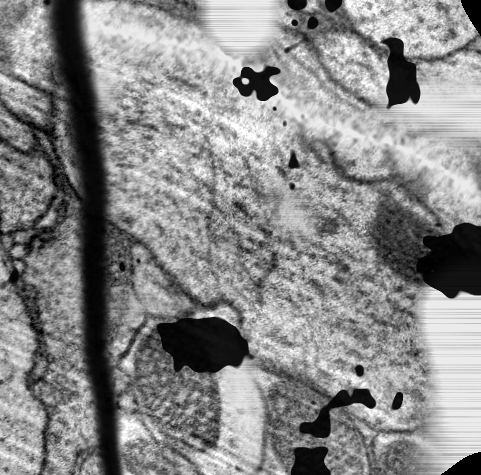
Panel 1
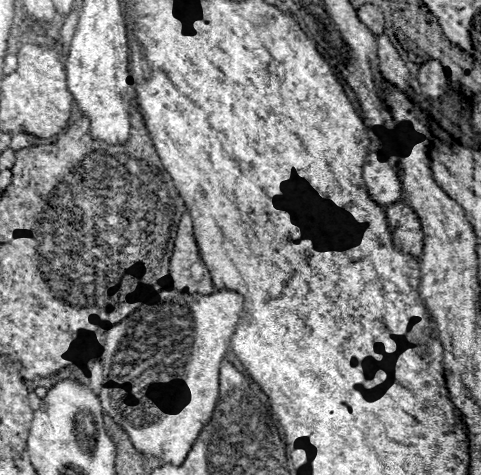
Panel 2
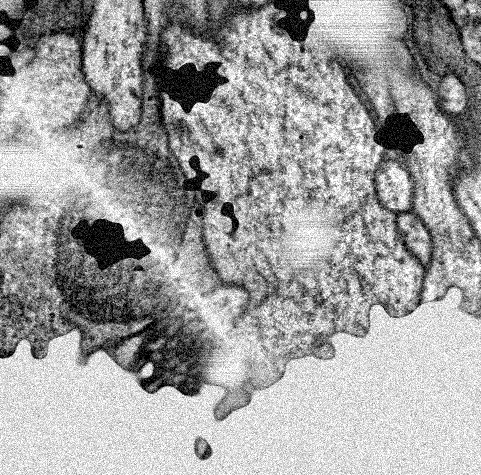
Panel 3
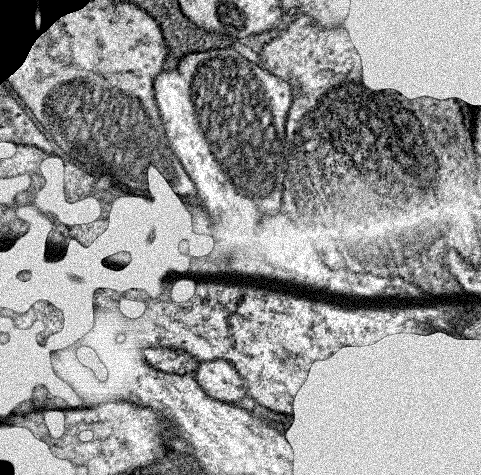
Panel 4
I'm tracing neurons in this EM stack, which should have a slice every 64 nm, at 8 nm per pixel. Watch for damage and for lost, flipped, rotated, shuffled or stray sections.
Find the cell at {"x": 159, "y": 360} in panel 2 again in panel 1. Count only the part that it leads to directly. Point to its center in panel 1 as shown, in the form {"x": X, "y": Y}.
{"x": 195, "y": 388}

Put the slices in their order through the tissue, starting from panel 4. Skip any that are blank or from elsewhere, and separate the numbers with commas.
4, 3, 2, 1

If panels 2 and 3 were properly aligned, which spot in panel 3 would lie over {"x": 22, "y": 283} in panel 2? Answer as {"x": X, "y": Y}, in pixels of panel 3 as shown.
{"x": 41, "y": 290}

